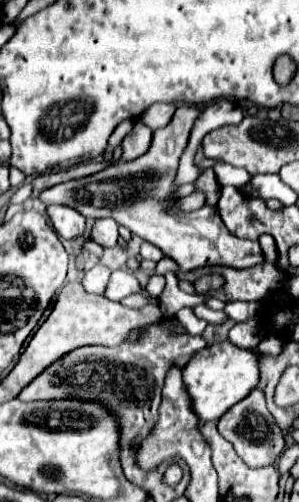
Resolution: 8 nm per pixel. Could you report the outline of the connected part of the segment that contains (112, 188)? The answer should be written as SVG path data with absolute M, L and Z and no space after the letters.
M181 105L177 107L171 123L163 129L153 131L153 141L149 151L129 163L117 163L99 173L93 173L83 179L73 179L53 189L41 193L41 201L45 205L61 203L77 209L83 217L99 219L111 217L119 225L127 227L133 235L139 235L143 241L159 247L167 257L171 257L183 271L195 271L201 267L225 265L233 269L245 269L259 261L263 261L261 247L257 241L245 241L233 237L219 213L217 207L201 207L197 211L181 211L175 209L173 193L179 189L175 185L179 157L187 147L187 139L193 127L193 121L199 117L201 109Z

